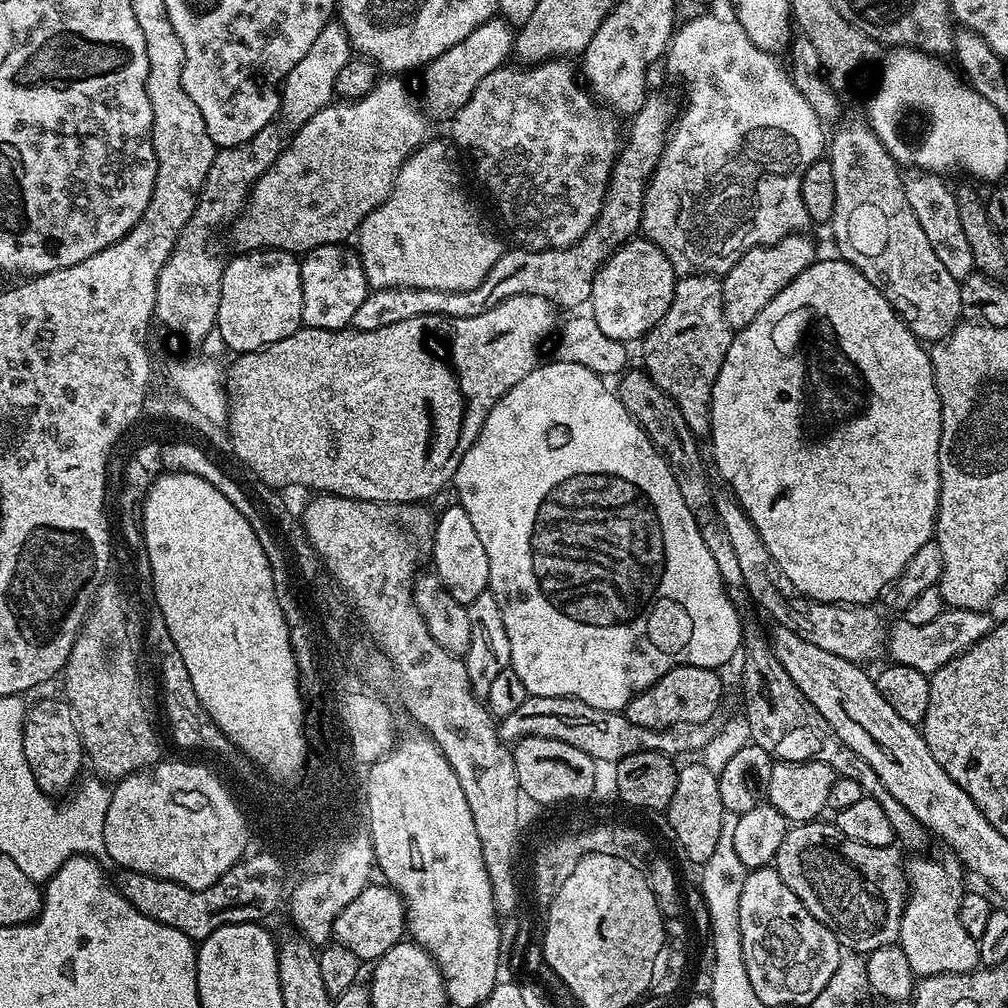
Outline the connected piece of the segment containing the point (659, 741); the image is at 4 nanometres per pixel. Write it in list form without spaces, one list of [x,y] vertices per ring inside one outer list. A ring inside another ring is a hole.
[[[529,696],[526,702],[522,702],[522,706],[518,706],[518,710],[506,714],[499,721],[498,731],[500,739],[505,742],[515,742],[523,736],[554,738],[558,742],[578,746],[578,750],[590,754],[597,762],[615,762],[639,752],[661,752],[663,756],[673,758],[679,757],[679,752],[699,753],[706,746],[706,742],[710,742],[714,728],[708,722],[675,724],[669,728],[634,726],[634,722],[630,722],[630,718],[626,718],[623,711],[598,710],[572,696]]]

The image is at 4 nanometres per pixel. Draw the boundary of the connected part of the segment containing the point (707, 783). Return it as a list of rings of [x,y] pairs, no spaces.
[[[702,762],[681,767],[676,774],[674,798],[670,798],[666,809],[668,824],[672,827],[685,858],[696,864],[695,866],[703,866],[710,858],[710,854],[714,854],[718,838],[722,834],[725,811],[722,806],[722,794],[718,794],[719,781],[719,775]]]

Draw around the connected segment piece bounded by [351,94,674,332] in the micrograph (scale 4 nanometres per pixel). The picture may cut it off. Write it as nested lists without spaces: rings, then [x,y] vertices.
[[[656,94],[646,97],[643,106],[631,117],[629,124],[632,125],[629,128],[627,125],[626,143],[621,147],[616,165],[612,168],[602,210],[590,230],[577,244],[571,244],[569,248],[551,248],[545,252],[531,252],[528,248],[513,247],[505,251],[504,255],[498,258],[498,262],[494,262],[490,274],[486,274],[483,282],[465,292],[425,288],[378,288],[369,291],[362,306],[358,306],[358,314],[354,314],[351,327],[357,328],[359,332],[369,332],[375,328],[390,326],[399,320],[419,316],[474,318],[474,314],[482,314],[482,310],[493,308],[511,296],[541,296],[557,309],[576,310],[579,309],[576,308],[579,304],[587,305],[592,299],[592,283],[596,271],[626,241],[633,239],[641,231],[644,195],[660,161],[673,120],[674,108],[672,112],[672,104],[666,97]]]

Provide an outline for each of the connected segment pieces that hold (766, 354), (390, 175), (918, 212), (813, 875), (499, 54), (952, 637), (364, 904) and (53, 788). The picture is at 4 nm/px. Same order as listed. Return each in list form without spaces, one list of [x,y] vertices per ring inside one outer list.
[[[833,258],[833,260],[817,259],[815,264],[812,264],[806,270],[802,270],[802,274],[798,274],[798,278],[794,278],[794,282],[790,282],[790,286],[783,288],[772,299],[766,306],[766,310],[762,310],[762,314],[758,314],[758,318],[754,318],[754,322],[750,322],[750,326],[739,329],[733,335],[732,345],[730,346],[730,350],[726,350],[726,358],[722,362],[722,370],[718,370],[718,378],[714,382],[714,390],[712,391],[711,440],[712,460],[716,463],[716,468],[720,471],[721,478],[732,487],[730,489],[731,495],[735,497],[740,507],[743,508],[744,513],[750,518],[752,527],[756,529],[756,533],[762,538],[766,550],[770,550],[770,558],[774,558],[777,570],[786,577],[789,585],[799,595],[809,596],[811,600],[826,602],[827,604],[847,604],[849,606],[871,605],[873,602],[876,602],[872,600],[879,601],[888,585],[900,577],[902,570],[906,566],[906,562],[910,562],[910,558],[914,558],[914,554],[918,554],[918,550],[922,546],[926,546],[928,540],[933,539],[936,531],[936,512],[940,509],[940,463],[938,462],[940,399],[938,398],[938,390],[936,389],[936,379],[932,373],[932,357],[929,349],[921,341],[917,340],[916,335],[900,321],[899,314],[893,310],[890,302],[886,302],[886,298],[882,293],[853,264],[847,264],[845,260],[839,258]]]
[[[377,79],[374,90],[370,90],[366,98],[327,104],[310,122],[291,133],[293,136],[280,151],[280,157],[252,187],[243,212],[230,225],[237,253],[277,248],[303,254],[323,244],[345,243],[347,236],[357,235],[360,223],[390,194],[398,170],[430,136],[429,117],[417,93],[415,96],[400,80],[403,79]]]
[[[912,170],[903,177],[906,190],[906,202],[910,202],[910,210],[914,210],[914,218],[918,218],[918,226],[922,226],[930,247],[942,266],[950,270],[955,280],[966,279],[975,269],[974,257],[970,252],[970,245],[966,242],[965,231],[962,230],[961,219],[958,214],[958,202],[956,193],[948,184],[943,175],[923,170]]]
[[[800,822],[789,827],[774,866],[798,894],[802,906],[831,928],[841,941],[853,944],[855,951],[867,954],[900,939],[904,903],[908,900],[906,860],[899,847],[866,846],[837,835],[835,823]]]
[[[503,18],[487,20],[482,26],[478,26],[478,30],[466,34],[466,38],[458,42],[458,46],[450,46],[450,50],[438,54],[438,58],[424,65],[422,69],[422,75],[424,75],[423,107],[433,117],[434,115],[445,116],[445,118],[455,116],[458,110],[462,110],[462,106],[466,106],[466,102],[470,102],[474,90],[478,90],[478,82],[482,82],[486,74],[505,67],[513,52],[513,25]]]
[[[945,607],[932,622],[926,622],[925,625],[910,625],[905,622],[891,625],[886,641],[887,659],[891,663],[905,664],[925,674],[934,673],[946,666],[946,662],[974,646],[974,642],[978,642],[994,627],[994,620],[988,615],[987,611]]]
[[[369,883],[367,888],[338,914],[338,918],[332,923],[332,935],[335,943],[346,946],[346,950],[354,950],[362,962],[375,962],[386,954],[386,950],[401,943],[406,936],[406,913],[404,899],[395,888],[387,883]]]
[[[63,699],[40,700],[36,705],[29,707],[24,714],[24,729],[22,730],[22,746],[26,754],[26,762],[30,766],[30,774],[34,774],[34,782],[47,796],[60,798],[60,795],[71,786],[80,772],[80,767],[85,767],[86,757],[76,723],[72,717],[70,706]]]

